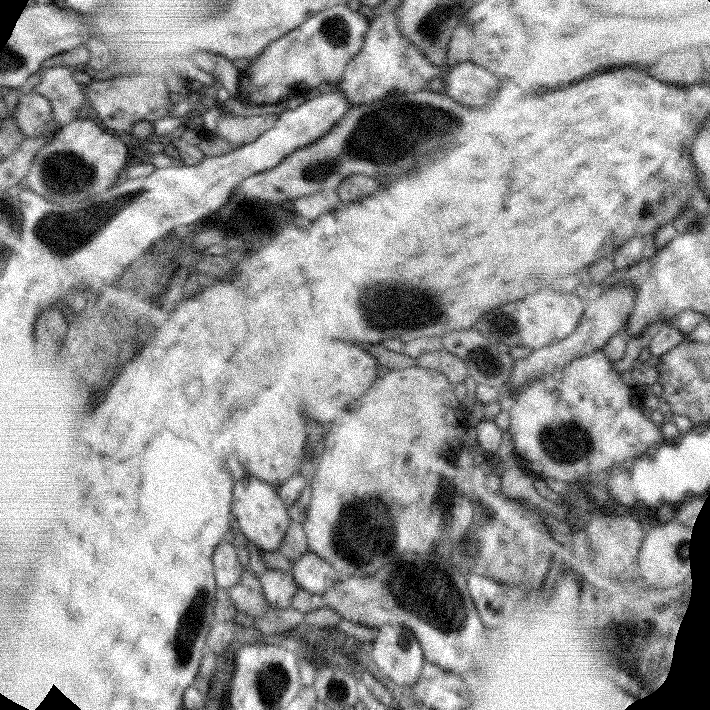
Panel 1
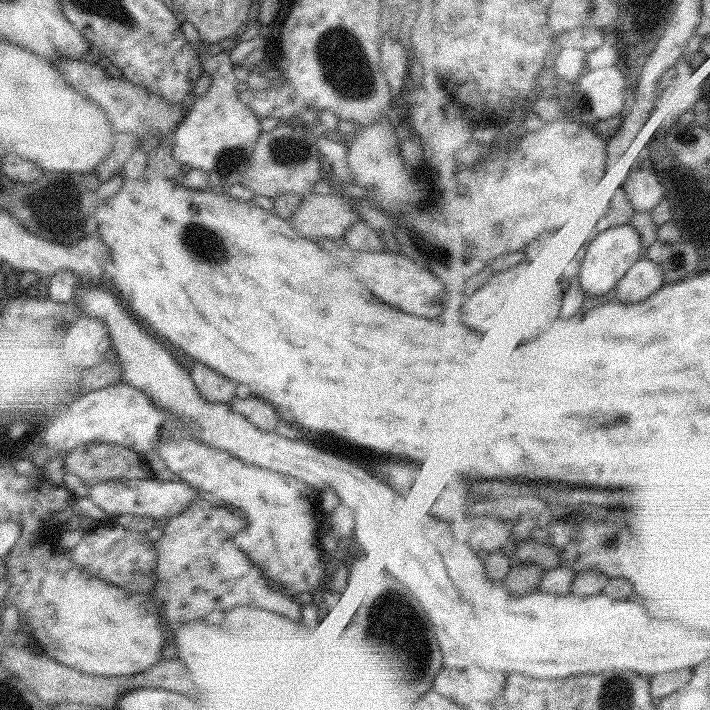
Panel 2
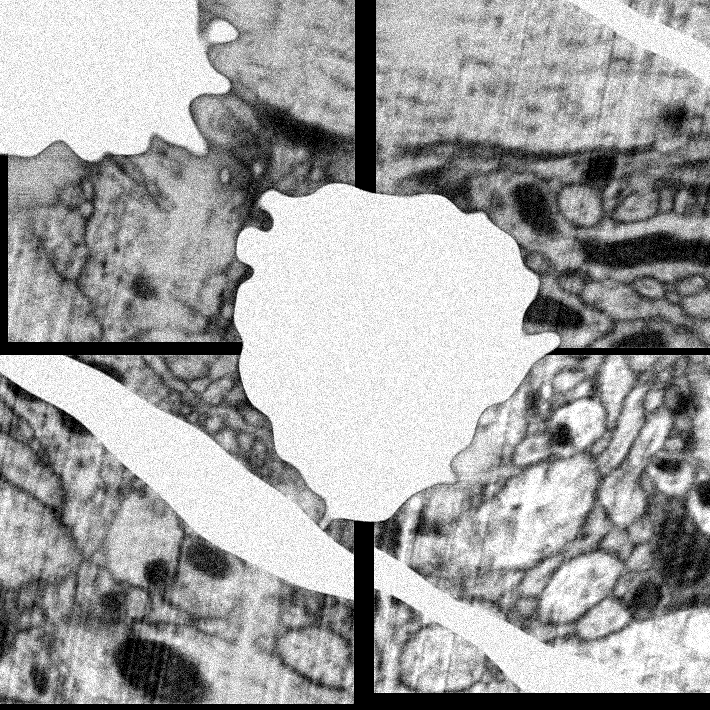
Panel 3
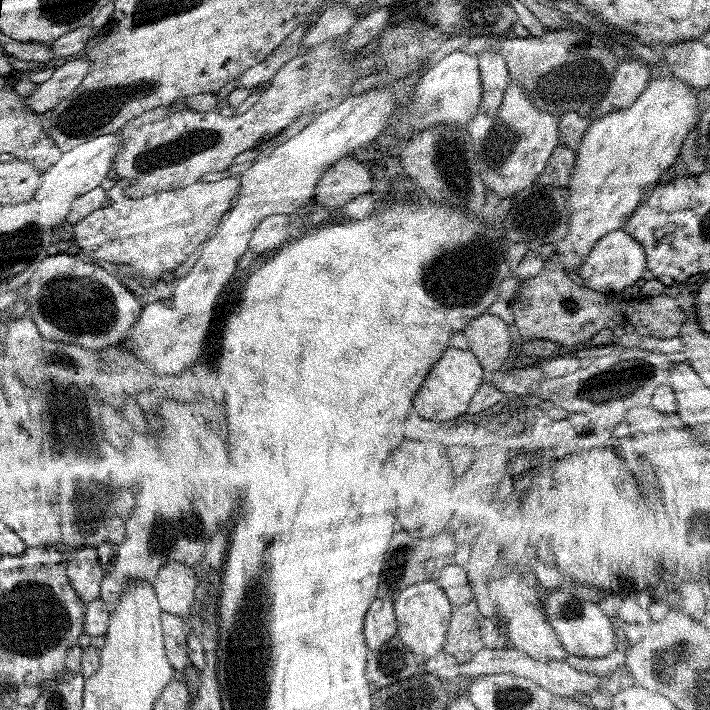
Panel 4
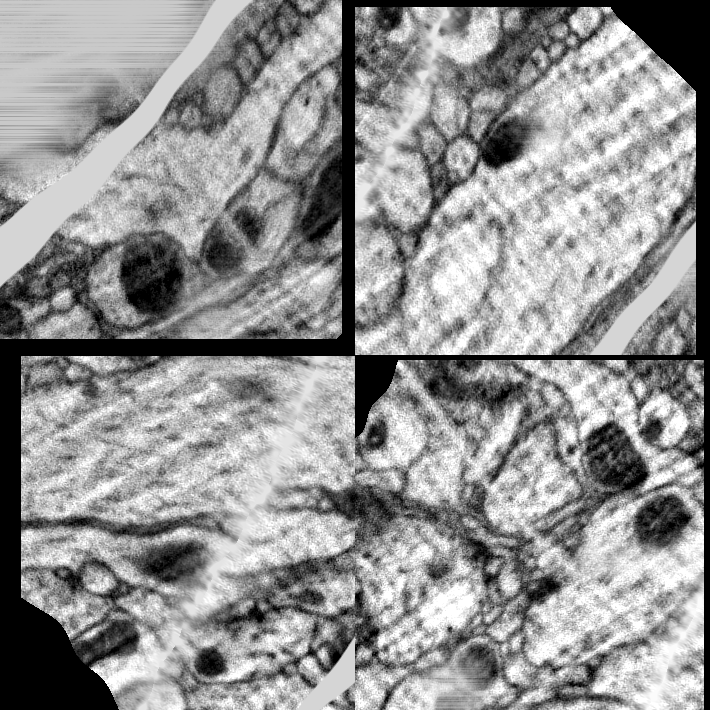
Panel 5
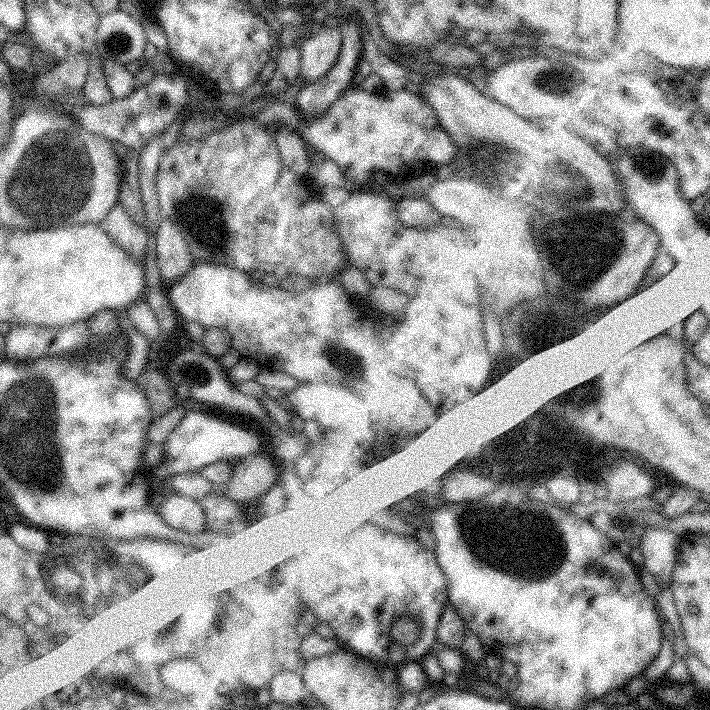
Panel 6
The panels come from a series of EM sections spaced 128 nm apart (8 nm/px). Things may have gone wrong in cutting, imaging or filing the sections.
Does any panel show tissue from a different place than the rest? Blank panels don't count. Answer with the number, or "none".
6

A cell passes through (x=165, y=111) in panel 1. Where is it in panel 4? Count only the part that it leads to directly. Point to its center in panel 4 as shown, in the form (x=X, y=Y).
(x=90, y=202)

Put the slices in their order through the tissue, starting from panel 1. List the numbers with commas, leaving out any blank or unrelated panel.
1, 5, 2, 3, 4

